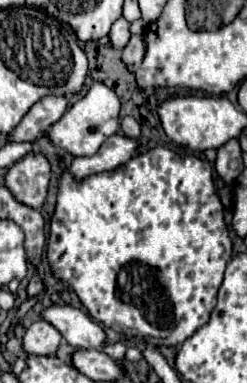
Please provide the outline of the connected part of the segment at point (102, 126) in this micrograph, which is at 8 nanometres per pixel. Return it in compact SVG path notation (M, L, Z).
M96 82L88 90L88 94L84 98L80 98L72 108L68 108L66 114L60 118L60 122L56 122L52 126L52 130L48 132L50 140L52 140L54 146L60 146L62 150L70 152L76 158L92 156L104 144L106 138L116 134L116 130L120 126L118 112L120 112L120 100L114 94L114 90L110 90L108 86Z

